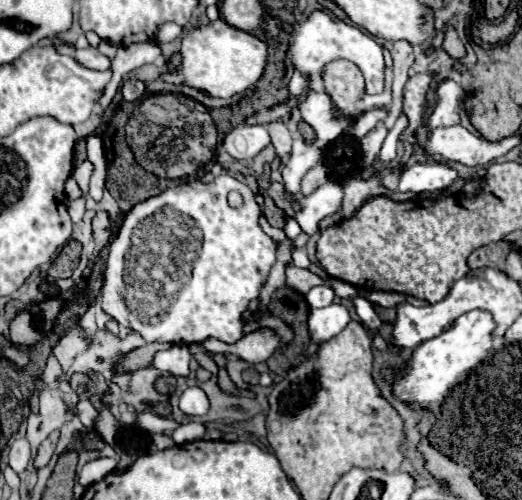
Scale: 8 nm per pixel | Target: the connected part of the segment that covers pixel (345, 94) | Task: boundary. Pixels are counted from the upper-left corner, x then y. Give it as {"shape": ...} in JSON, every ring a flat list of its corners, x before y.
{"shape":[[384,51,386,59,386,85,380,95,360,95,360,85,350,85,350,69,352,65,348,61,332,61,326,71,322,73,326,91,334,99,336,107,346,109,346,115,360,115,364,111,374,109,376,105,390,103,390,85,392,85,392,55,390,51]]}

